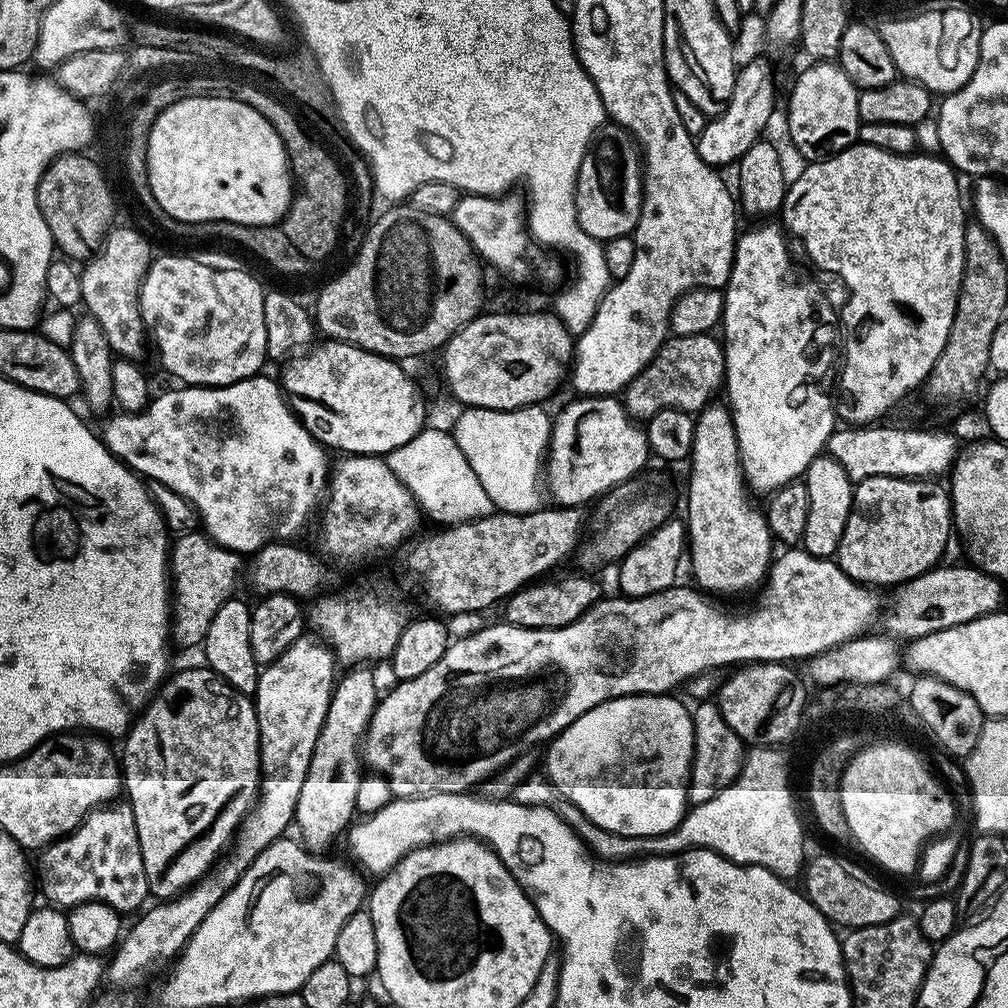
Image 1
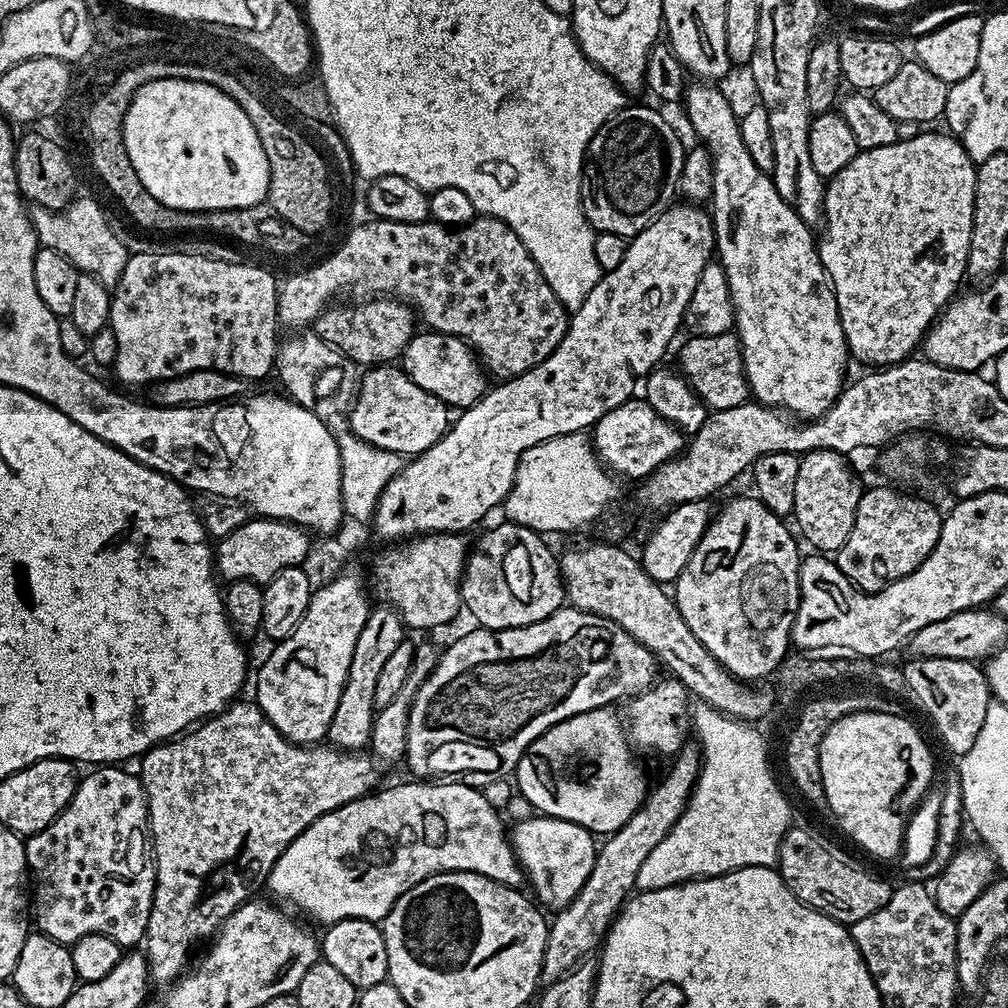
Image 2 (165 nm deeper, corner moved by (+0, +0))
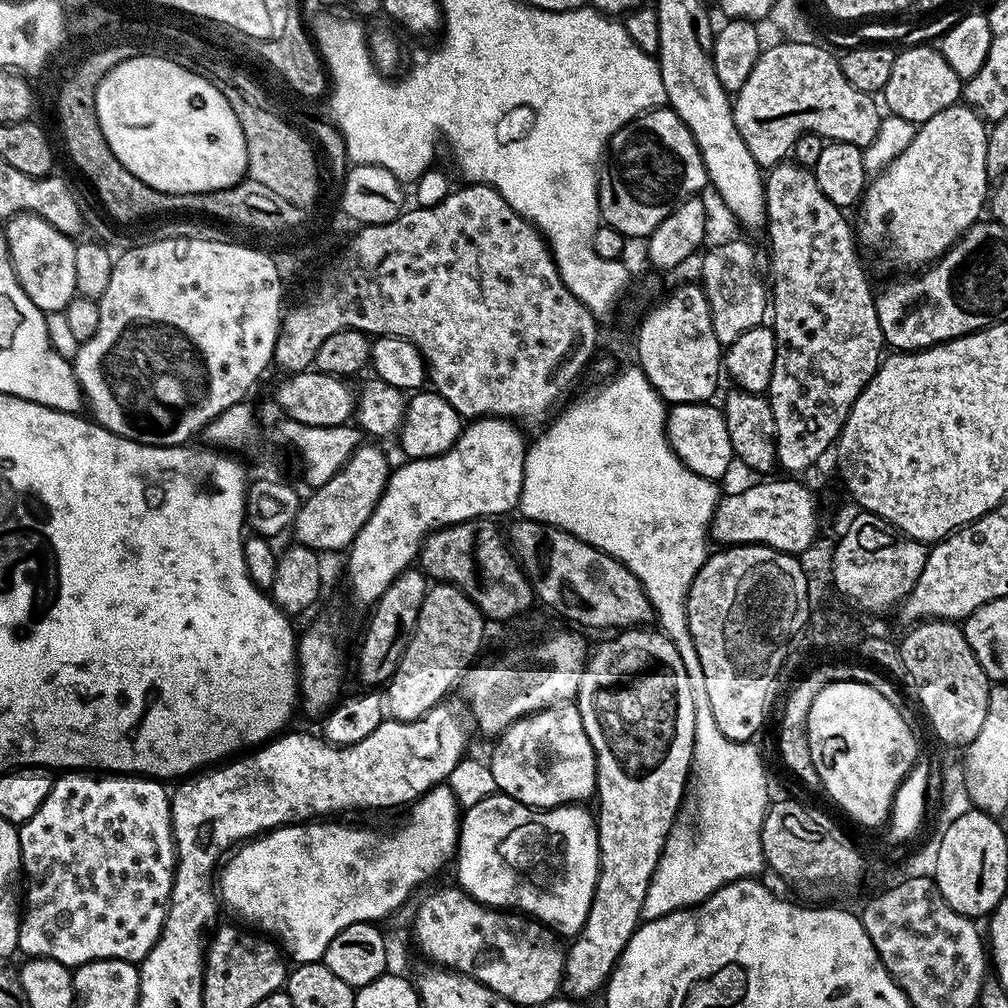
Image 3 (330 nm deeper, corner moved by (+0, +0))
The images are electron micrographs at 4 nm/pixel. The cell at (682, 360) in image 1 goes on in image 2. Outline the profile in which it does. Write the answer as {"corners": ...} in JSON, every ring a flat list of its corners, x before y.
{"corners":[[735,331,722,334,710,334,709,336,689,335,688,341,680,348,680,375,688,380,689,386,703,398,704,405,713,412,718,410,730,410,730,406,742,406,749,399,748,379,744,373,744,355,740,349,740,337]]}

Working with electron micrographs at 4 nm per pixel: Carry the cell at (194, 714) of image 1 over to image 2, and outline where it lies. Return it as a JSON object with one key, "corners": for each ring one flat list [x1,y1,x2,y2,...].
{"corners":[[244,698,237,699,223,712,218,713,217,716,209,716,207,720,195,725,191,730,166,740,163,744,157,744,155,748,151,748,139,757,138,764,140,764,140,769,138,769,140,785,144,788,144,797,148,799,150,847,156,862,156,885,150,910,150,922,146,926,146,934,142,941,143,951,148,958,148,971,153,981,172,982,185,971,184,963,187,962,192,947,203,936,211,937,220,925,226,922,226,918,234,914,236,908,241,908,253,895,252,887,255,884,263,885,267,881,274,862,278,862,286,846,290,846,290,842,294,842,294,838,298,838,302,830,309,828,318,818,322,818,322,814,330,810,338,810,338,806,346,806,346,802,357,800,359,796,367,796,377,787,375,784,378,764,371,755,361,754,359,751,344,751,333,746,294,744,265,718,264,711,255,702,248,701,247,704]]}

